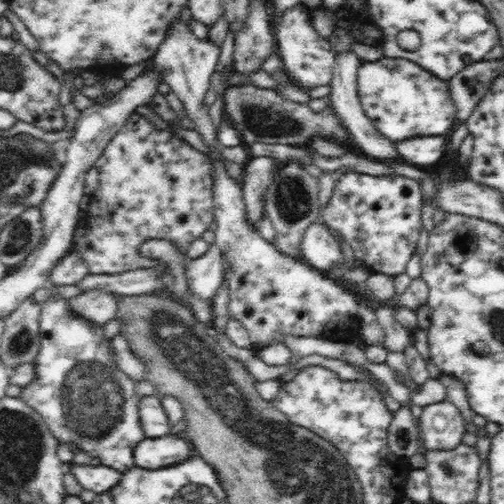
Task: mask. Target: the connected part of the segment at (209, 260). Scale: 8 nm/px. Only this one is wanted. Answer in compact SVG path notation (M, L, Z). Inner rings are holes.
M208 244L208 252L190 259L186 264L185 275L189 290L209 302L224 278L225 260L217 244Z

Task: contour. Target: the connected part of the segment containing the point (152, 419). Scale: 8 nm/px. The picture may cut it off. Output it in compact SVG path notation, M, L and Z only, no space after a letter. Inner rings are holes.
M154 396L142 398L138 404L138 416L146 438L160 438L170 434L170 424L158 398Z

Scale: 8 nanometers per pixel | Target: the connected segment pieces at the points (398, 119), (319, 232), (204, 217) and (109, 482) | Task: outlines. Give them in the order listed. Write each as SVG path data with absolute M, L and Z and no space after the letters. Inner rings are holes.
M382 57L376 62L362 63L357 71L357 94L366 117L393 143L416 136L442 136L457 120L456 106L450 97L449 82L442 81L410 60Z
M322 222L308 225L304 231L300 248L301 256L318 271L329 270L337 264L349 269L348 263L344 261L340 243L330 233L330 228Z
M137 113L131 115L122 130L106 144L102 156L95 162L95 167L99 171L100 184L90 195L89 205L83 213L86 232L83 236L76 235L73 238L73 246L88 265L89 274L114 274L140 268L168 267L166 261L149 259L142 254L144 240L165 238L186 255L186 246L196 238L202 238L202 234L215 220L212 160L174 133L157 129L144 116Z
M70 464L69 472L80 483L83 490L91 490L96 494L110 490L121 479L122 472L106 465Z

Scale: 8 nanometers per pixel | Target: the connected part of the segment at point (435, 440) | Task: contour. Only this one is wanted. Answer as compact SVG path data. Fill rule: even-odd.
M447 400L424 406L419 430L427 451L454 450L462 442L466 421L460 410Z

